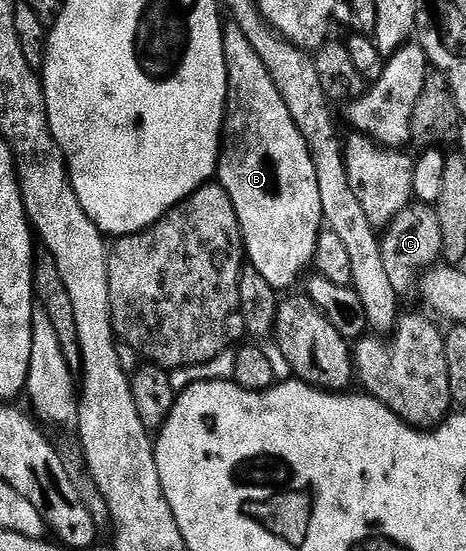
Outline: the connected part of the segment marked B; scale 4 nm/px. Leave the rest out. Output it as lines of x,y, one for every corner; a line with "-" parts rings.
231,23
224,28
223,50
227,68
227,108
223,110
217,181
229,199
233,199
250,268
256,269
268,281
269,287
277,291
291,291
299,276
301,281
312,268
317,239
325,225
317,171
313,167
307,141
301,131
297,131
297,123
293,123
293,115
289,115
289,107
285,107
285,99
281,99
281,91
277,91
277,83
273,83
273,75
269,75
265,63
261,63
261,55
253,51
253,43
245,39
241,27

